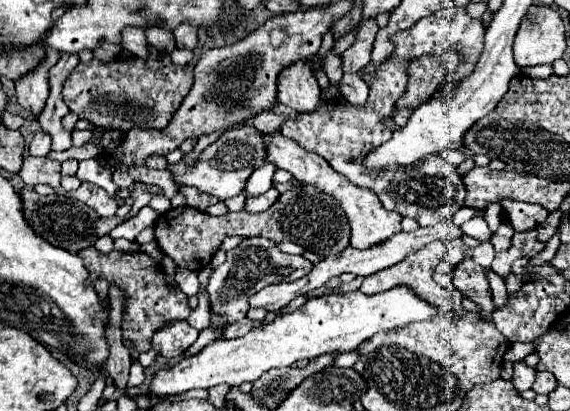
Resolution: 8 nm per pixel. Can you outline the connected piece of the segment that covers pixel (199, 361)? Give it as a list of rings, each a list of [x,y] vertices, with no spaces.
[[[405,287],[389,289],[373,297],[365,297],[359,291],[353,291],[349,295],[333,293],[313,297],[307,299],[307,303],[299,309],[277,315],[265,327],[253,327],[239,339],[209,343],[199,355],[183,359],[167,371],[159,371],[151,381],[151,393],[177,395],[189,389],[209,389],[221,383],[239,387],[245,381],[257,381],[265,371],[273,367],[291,367],[301,359],[315,359],[325,353],[355,351],[357,345],[379,331],[399,329],[407,323],[423,321],[429,317],[433,317],[433,307]]]

